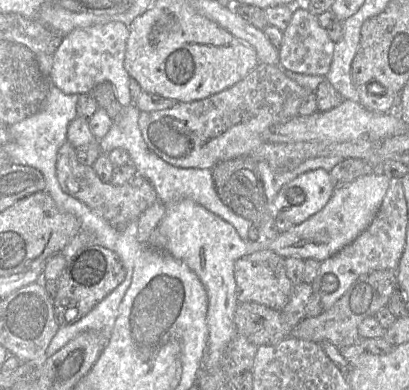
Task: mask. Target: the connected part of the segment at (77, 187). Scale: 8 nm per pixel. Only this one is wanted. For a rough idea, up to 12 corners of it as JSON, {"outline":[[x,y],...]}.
{"outline":[[65,141],[56,176],[65,193],[117,230],[137,222],[158,200],[136,175],[103,183]]}

